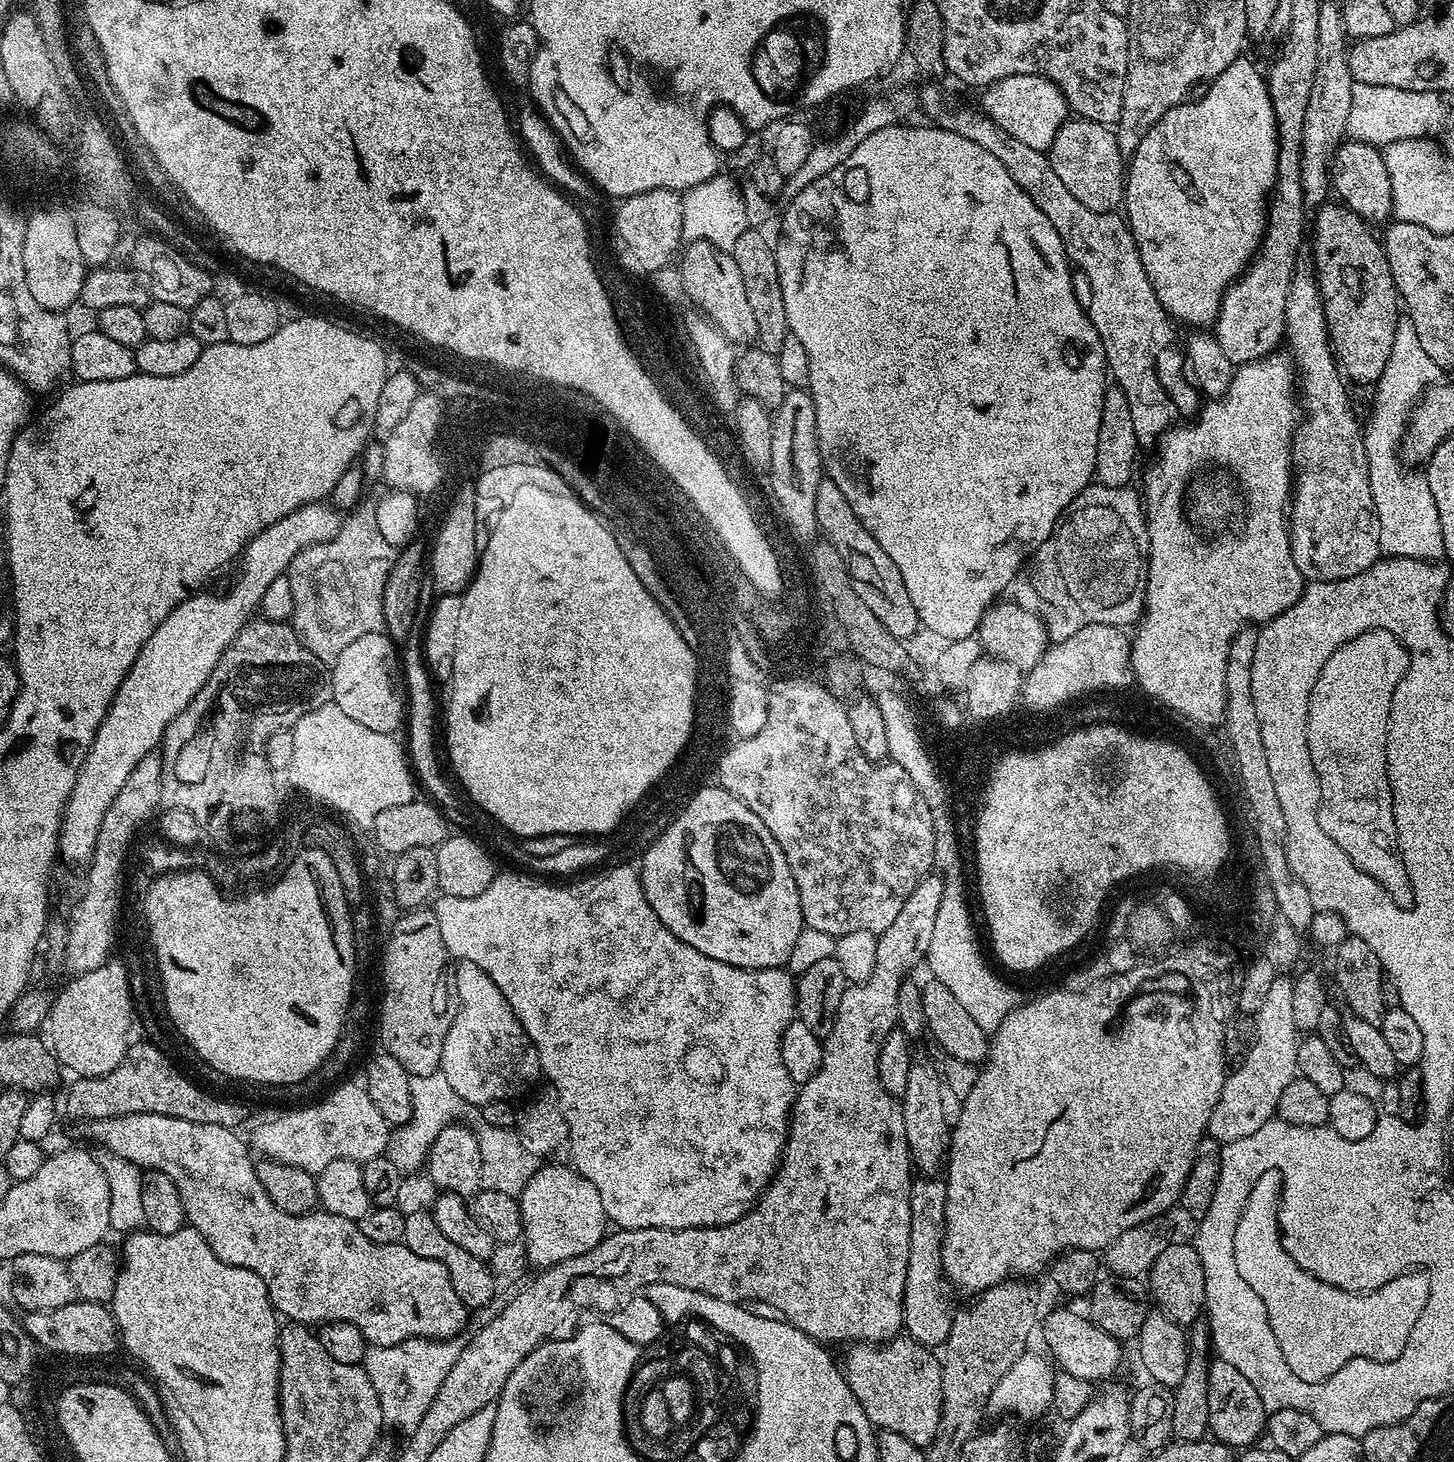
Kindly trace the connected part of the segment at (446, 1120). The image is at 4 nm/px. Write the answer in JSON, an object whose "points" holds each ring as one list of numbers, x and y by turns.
{"points":[[440,1071,425,1076,412,1077,412,1116,405,1124,391,1129,386,1154,401,1174,415,1173,428,1158,428,1151,439,1132,448,1124,463,1121,466,1105,446,1082,446,1074]]}

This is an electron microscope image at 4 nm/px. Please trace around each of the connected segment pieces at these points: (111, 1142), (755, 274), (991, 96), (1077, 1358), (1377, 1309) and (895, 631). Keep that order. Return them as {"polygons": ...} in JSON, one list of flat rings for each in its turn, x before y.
{"polygons":[[[141,1112,115,1116,114,1118,85,1120,82,1128,84,1128,85,1138,97,1140,101,1144,100,1148,103,1151,112,1152,118,1158,128,1159,143,1170,166,1174,170,1178,170,1182,174,1182,174,1186,178,1186,178,1194,182,1198,182,1206,184,1207,185,1221,195,1228,198,1234,202,1234,202,1238,206,1238,210,1250,214,1250,214,1254,222,1262,226,1262,230,1266,254,1270,254,1274,258,1274,258,1278,262,1278,262,1282,266,1282,266,1290,268,1291,272,1307,276,1309,281,1317,309,1326,320,1326,333,1320,350,1322,354,1326,358,1326,358,1330,362,1330,364,1339,368,1341,369,1345,377,1344,378,1346,394,1346,396,1343,402,1343,403,1340,416,1337,435,1341,446,1340,459,1337,465,1331,470,1310,464,1305,462,1298,458,1298,458,1290,454,1290,454,1286,450,1282,450,1274,446,1274,446,1266,442,1266,442,1262,434,1262,430,1258,422,1258,419,1254,414,1254,414,1250,410,1250,403,1242,399,1244,370,1242,370,1238,366,1238,366,1234,362,1234,357,1221,338,1218,338,1214,317,1210,308,1212,305,1216,295,1216,294,1214,286,1214,282,1210,278,1210,278,1206,274,1206,274,1202,270,1202,270,1197,266,1195,266,1190,262,1190,262,1182,258,1182,253,1153,245,1141,245,1145,240,1141,239,1135,241,1133,239,1131,223,1128,222,1126,214,1126,213,1124,186,1122,182,1118,170,1118,166,1114,142,1114]],[[749,226,739,235,731,253,734,262,738,262,738,270,742,270,742,286,746,286,746,298,750,302,750,310,754,310,754,322,758,322,756,340,759,347,765,348,769,354,777,357,789,330,786,322,786,302,782,302,782,282,778,278,778,262,773,241,771,239,768,241,760,230]],[[1014,74,987,85,983,92,984,97,979,105,982,112,1007,134,1018,138,1033,150,1047,153,1048,147,1054,142,1054,134,1058,134,1058,130,1070,116,1068,97,1055,82,1044,76]],[[1056,1308,1048,1317,1043,1317,1042,1328,1044,1324,1044,1344,1047,1355,1054,1361,1055,1367,1066,1374,1074,1374,1074,1378,1086,1378,1093,1382,1108,1382,1113,1379,1112,1376,1120,1368,1120,1363,1124,1360,1124,1352,1121,1341,1115,1340,1106,1330,1099,1328,1094,1321,1088,1319,1087,1315,1071,1312,1068,1308]],[[1252,1224,1252,1228,1248,1228,1248,1236,1240,1232,1240,1248,1234,1248,1234,1259,1245,1282,1262,1298,1269,1322,1283,1345,1284,1355,1300,1377,1307,1382,1327,1383,1349,1357,1385,1360,1400,1352,1413,1321,1421,1312,1421,1308,1426,1306,1426,1278,1416,1274,1400,1280,1395,1279,1388,1283,1388,1288,1376,1292,1374,1296,1356,1298,1352,1294,1344,1294,1330,1286,1318,1284,1316,1280,1302,1274,1278,1248,1280,1241,1278,1236,1272,1236,1272,1240,1268,1240,1268,1236,1264,1236,1264,1228,1256,1232,1256,1224]],[[823,479,818,486,818,494,814,494,814,518,819,535,829,540,838,550,842,562,846,562,846,570,850,574,852,583,856,585,856,593,870,606,874,618,886,626,886,630,897,640,907,641,907,636,912,636,916,628,921,627,918,610,914,610,914,602,910,602,910,594,906,591,906,582,902,582,902,574,894,562,890,562,890,554,874,542,874,534,862,526,862,522,854,514,850,502,846,502,842,490,834,486,830,479]]]}

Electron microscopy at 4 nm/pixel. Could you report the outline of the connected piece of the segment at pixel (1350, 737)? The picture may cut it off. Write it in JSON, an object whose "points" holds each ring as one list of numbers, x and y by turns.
{"points":[[1376,628,1366,634,1349,635,1348,640,1340,641,1332,653,1325,657,1324,665,1321,665,1313,680,1313,687,1308,692,1305,731,1302,734,1308,780,1315,783,1314,815,1317,828,1327,840,1331,840,1333,846,1340,847,1342,854,1349,859,1352,868,1360,872,1362,878,1373,881,1383,903,1385,900,1395,909,1395,913,1402,916,1406,911,1413,911,1417,901,1410,894,1410,888,1406,888,1406,872,1394,840,1394,800,1390,794,1390,768,1386,766,1384,722,1388,712,1388,700,1392,696,1400,672,1404,672,1404,666,1404,645,1394,642,1389,631]]}

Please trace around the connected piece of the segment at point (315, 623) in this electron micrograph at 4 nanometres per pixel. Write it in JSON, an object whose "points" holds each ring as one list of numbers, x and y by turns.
{"points":[[357,507,348,520,340,525,338,534,321,544,312,544,302,550,290,562,286,573,288,592,292,595,292,617,290,623,304,643,304,648,316,655,321,662,331,662,350,646,362,634,384,632,384,615,382,614,382,594,386,586,386,578,390,578,390,570,394,566,398,550,370,550,362,548,362,509]]}

